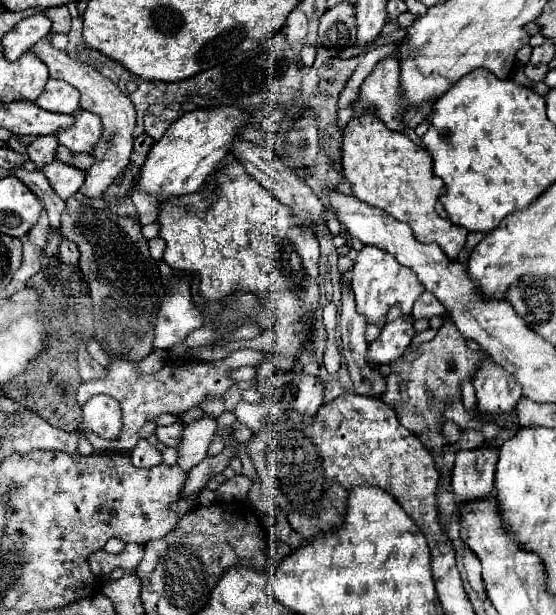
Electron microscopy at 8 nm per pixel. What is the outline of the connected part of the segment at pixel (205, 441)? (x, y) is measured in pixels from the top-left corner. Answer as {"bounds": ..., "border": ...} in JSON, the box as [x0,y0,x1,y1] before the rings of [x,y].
{"bounds":[178,416,216,470],"border":[[[204,416],[198,422],[184,426],[184,438],[178,448],[178,466],[182,470],[190,470],[206,456],[214,432],[216,420],[210,416]]]}

